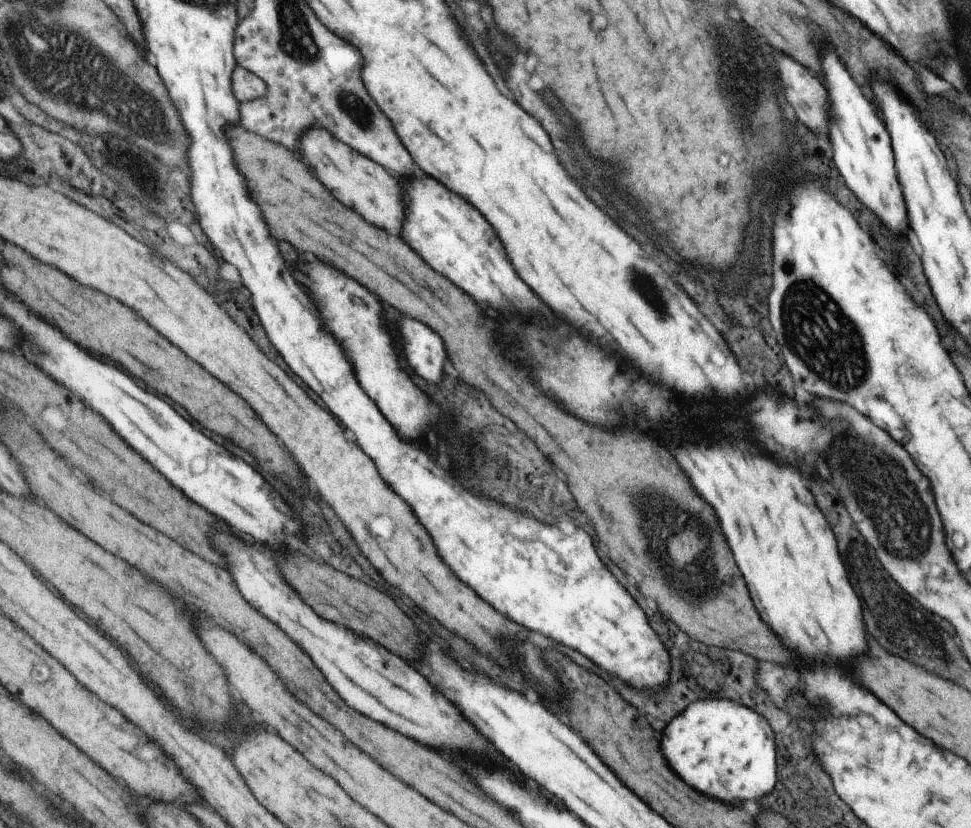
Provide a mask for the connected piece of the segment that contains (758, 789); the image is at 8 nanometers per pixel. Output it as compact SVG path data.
M701 700L689 704L685 712L673 718L661 732L662 756L665 757L666 764L671 764L671 772L675 772L689 788L710 799L731 806L735 806L737 800L759 800L761 796L771 792L777 782L773 732L759 714L745 706L729 700Z

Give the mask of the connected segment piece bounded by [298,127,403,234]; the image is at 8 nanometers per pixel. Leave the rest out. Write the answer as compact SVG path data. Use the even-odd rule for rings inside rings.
M311 127L302 134L300 158L315 170L319 180L343 200L349 208L355 208L363 220L371 220L377 228L383 228L391 234L399 234L401 218L403 218L403 204L401 204L401 190L393 176L389 176L380 164L363 156L350 144L339 140L328 128Z

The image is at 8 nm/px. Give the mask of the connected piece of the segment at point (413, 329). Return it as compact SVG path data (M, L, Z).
M413 318L399 320L399 334L403 344L403 356L417 376L437 384L443 376L443 362L447 360L443 340L427 326Z

